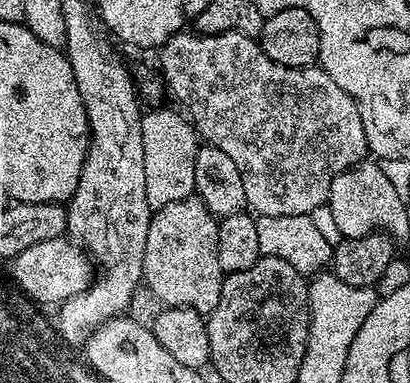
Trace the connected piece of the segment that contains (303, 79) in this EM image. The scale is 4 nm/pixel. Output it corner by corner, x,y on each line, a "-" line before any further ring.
184,31
170,37
169,40
158,50
159,67
162,78
165,80
166,88
184,105
186,116
193,122
196,133
206,144
221,147
233,163
237,163
237,171
241,171
241,183
245,183
245,199
250,212
258,216
287,216
307,215
317,207
327,203
327,196
331,190
333,179
341,175
354,165
361,164
368,156
367,138
365,137
365,123
361,123
361,111
359,104
337,83
337,79
329,79
326,68
308,67
298,69
297,67
285,67
281,63
273,63
269,55
259,45
258,40
246,37
240,33
222,33
221,35
209,35
204,37
194,31

